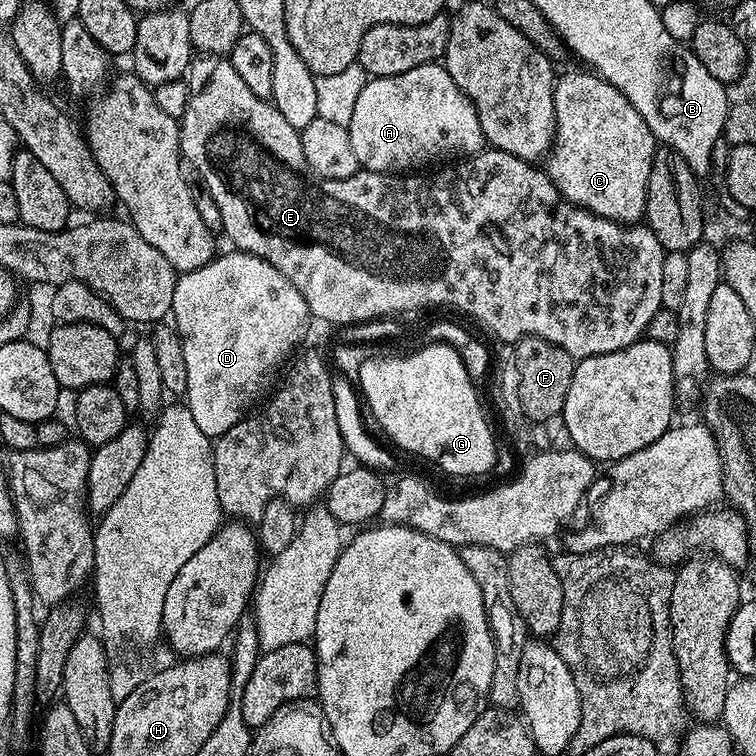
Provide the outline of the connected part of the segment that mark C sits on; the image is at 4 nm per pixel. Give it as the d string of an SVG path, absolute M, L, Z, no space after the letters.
M583 71L561 75L554 86L556 139L546 157L546 171L570 203L632 226L644 219L646 186L658 141L619 90L595 72Z

